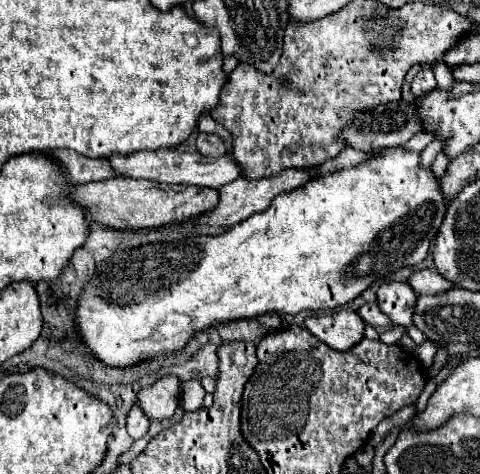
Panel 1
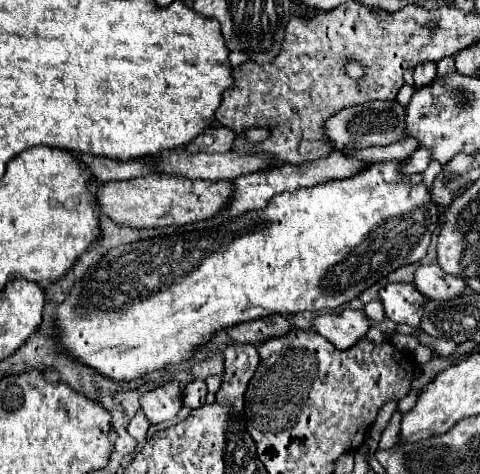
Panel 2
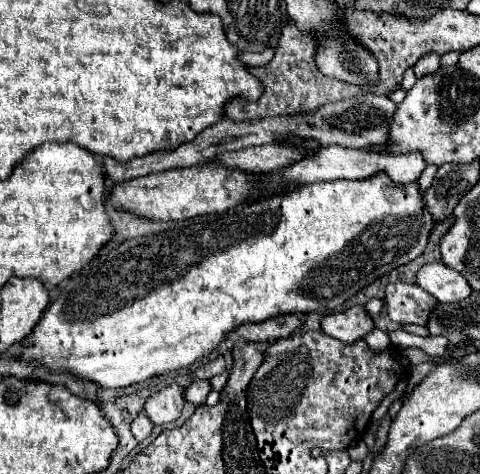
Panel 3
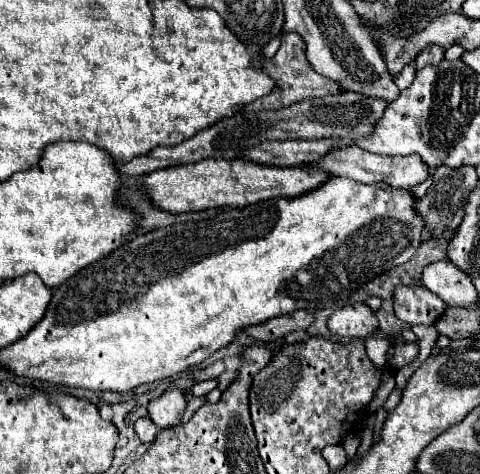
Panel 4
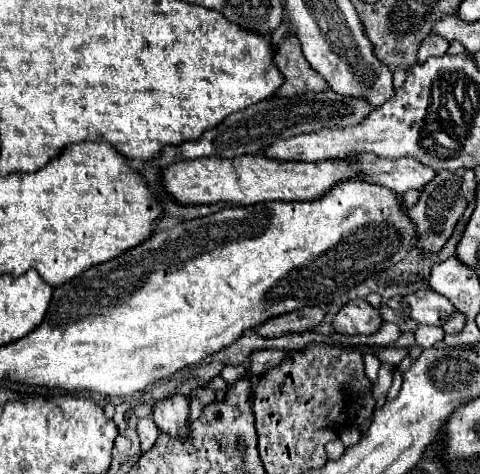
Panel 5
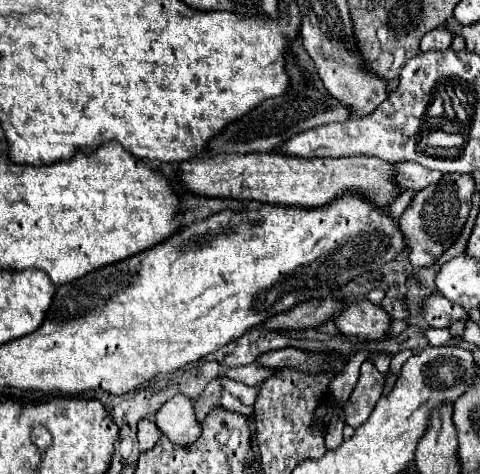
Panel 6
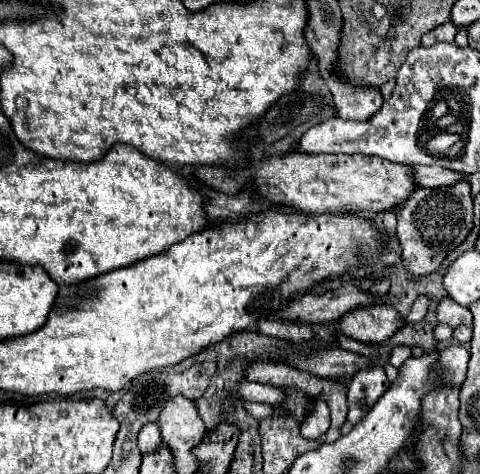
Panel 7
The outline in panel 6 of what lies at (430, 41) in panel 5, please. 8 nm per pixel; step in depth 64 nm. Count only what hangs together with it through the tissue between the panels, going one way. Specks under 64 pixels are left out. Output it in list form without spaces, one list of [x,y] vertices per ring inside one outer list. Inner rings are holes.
[[[440,26],[436,28],[436,32],[428,32],[428,36],[424,36],[424,40],[420,42],[420,52],[428,52],[428,50],[446,50],[452,44],[452,34]]]

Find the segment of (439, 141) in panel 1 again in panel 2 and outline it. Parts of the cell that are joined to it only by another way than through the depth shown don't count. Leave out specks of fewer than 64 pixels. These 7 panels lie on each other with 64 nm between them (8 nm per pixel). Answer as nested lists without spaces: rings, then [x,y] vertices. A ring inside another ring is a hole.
[[[420,148],[408,158],[408,164],[402,168],[402,172],[408,176],[416,174],[416,172],[424,172],[428,168],[430,160],[432,160],[432,152],[428,152],[426,148]]]

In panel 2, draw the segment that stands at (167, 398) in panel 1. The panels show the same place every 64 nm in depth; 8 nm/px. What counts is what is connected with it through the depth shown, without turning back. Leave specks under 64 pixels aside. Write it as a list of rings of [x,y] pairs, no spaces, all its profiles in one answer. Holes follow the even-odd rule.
[[[174,380],[174,382],[168,382],[164,386],[158,386],[150,392],[146,392],[140,398],[140,406],[152,424],[172,420],[178,414],[178,410],[182,408],[180,384]]]

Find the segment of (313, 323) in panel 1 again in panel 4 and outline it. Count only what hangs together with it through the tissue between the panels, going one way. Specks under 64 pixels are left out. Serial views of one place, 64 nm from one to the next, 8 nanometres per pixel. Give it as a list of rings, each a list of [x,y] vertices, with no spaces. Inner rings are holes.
[[[356,302],[336,310],[328,318],[328,330],[344,338],[366,338],[378,330],[378,320],[366,304]]]

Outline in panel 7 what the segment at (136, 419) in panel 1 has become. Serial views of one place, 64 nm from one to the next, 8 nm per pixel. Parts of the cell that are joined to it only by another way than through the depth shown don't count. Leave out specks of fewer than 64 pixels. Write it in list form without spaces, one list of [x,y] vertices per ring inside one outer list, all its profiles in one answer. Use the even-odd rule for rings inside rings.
[[[156,422],[144,424],[144,428],[138,434],[138,448],[140,448],[140,452],[152,452],[154,448],[158,448],[160,442],[162,442],[162,436],[160,436],[158,424]]]

